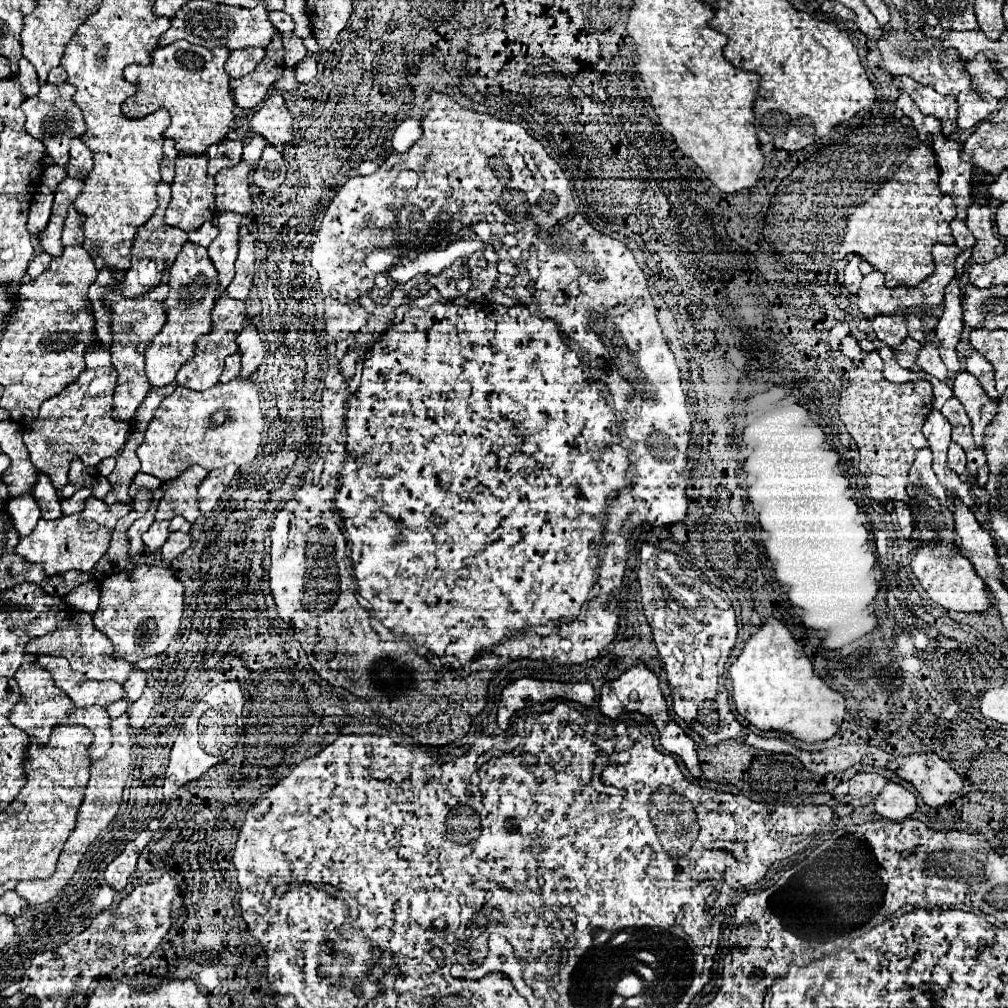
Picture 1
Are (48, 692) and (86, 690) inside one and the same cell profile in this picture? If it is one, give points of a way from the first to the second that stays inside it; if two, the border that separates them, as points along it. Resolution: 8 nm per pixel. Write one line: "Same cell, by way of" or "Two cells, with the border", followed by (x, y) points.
Two cells, with the border (37, 662), (40, 667), (43, 667), (52, 674), (55, 684), (72, 699), (76, 707), (90, 707), (92, 705), (106, 707)

